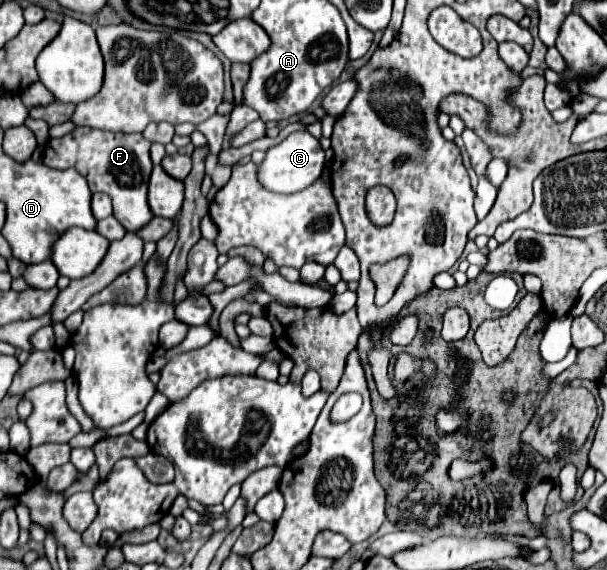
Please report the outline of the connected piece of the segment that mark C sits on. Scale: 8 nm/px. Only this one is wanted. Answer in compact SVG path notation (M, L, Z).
M306 130L292 132L288 138L284 138L278 146L270 148L266 152L264 162L258 166L258 178L262 180L262 186L266 186L272 192L298 192L308 188L312 182L316 182L324 170L324 150L320 142Z

